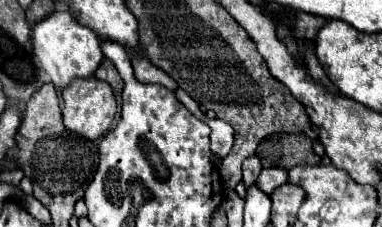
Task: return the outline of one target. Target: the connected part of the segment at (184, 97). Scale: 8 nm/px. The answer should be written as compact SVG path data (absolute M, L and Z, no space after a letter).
M177 89L177 91L175 91L175 97L177 97L177 99L179 99L179 101L181 101L181 103L183 103L183 105L193 113L193 115L197 115L197 117L201 117L201 119L207 119L207 117L205 117L197 107L195 107L195 101L193 101L193 99L183 91L183 89Z

